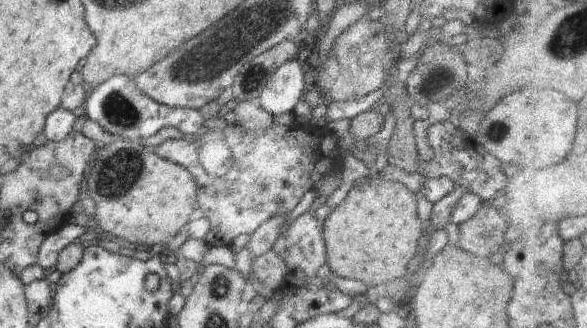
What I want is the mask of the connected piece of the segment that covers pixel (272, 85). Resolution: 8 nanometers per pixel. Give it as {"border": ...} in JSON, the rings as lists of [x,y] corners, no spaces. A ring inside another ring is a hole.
{"border":[[[294,58],[274,71],[257,103],[271,115],[290,113],[303,98],[303,94],[310,87],[309,84],[308,66]]]}

